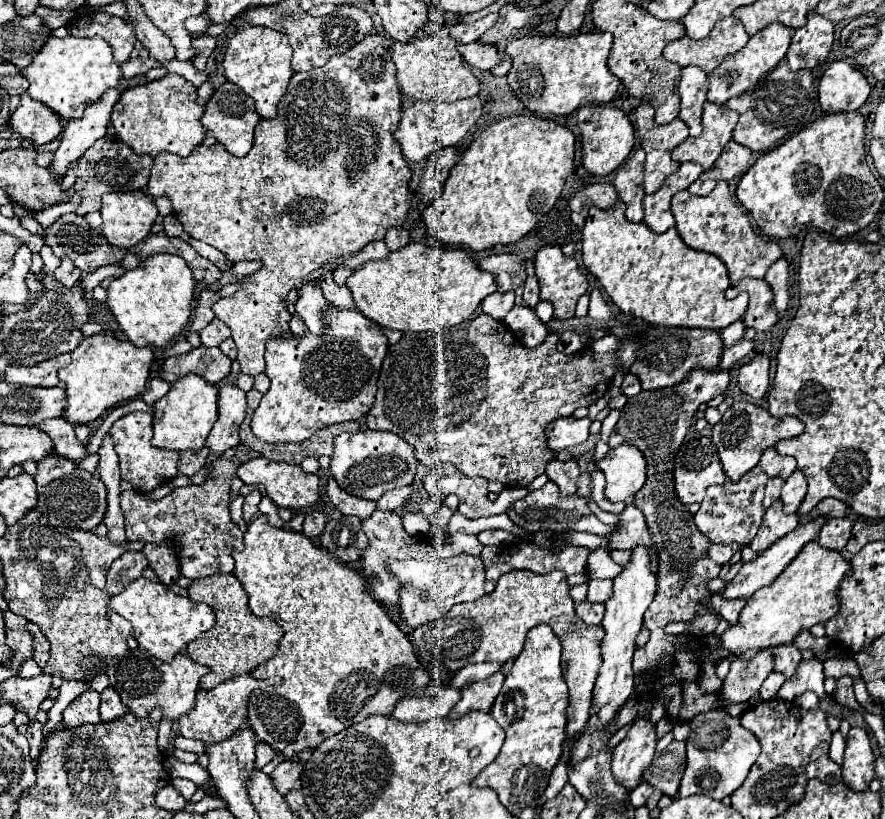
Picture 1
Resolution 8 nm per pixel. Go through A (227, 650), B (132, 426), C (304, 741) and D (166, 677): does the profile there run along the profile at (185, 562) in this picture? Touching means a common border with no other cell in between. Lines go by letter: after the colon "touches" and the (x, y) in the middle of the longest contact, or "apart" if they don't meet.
A: touches (212, 575)
B: touches (138, 491)
C: touches (237, 550)
D: apart

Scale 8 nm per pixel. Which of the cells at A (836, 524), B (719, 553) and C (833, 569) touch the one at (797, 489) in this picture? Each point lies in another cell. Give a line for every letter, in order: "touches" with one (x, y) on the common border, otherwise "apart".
A: apart
B: apart
C: apart

